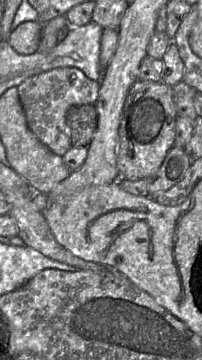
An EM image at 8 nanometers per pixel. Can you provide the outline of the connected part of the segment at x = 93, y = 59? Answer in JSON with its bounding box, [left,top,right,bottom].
[30,20,103,81]

